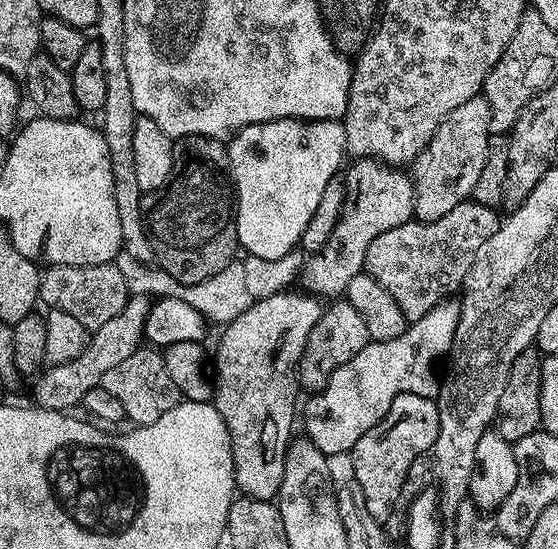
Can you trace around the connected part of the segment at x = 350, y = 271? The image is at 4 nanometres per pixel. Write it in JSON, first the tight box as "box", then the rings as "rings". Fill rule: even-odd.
{"box":[302,158,415,297],"rings":[[[359,158],[354,163],[345,172],[347,197],[339,221],[333,226],[333,234],[329,234],[329,242],[325,242],[320,252],[314,253],[303,268],[302,287],[312,296],[342,297],[349,282],[364,271],[373,238],[385,234],[385,230],[393,230],[393,226],[411,223],[415,216],[415,181],[408,173],[407,176],[403,173],[406,171],[374,158]]]}

